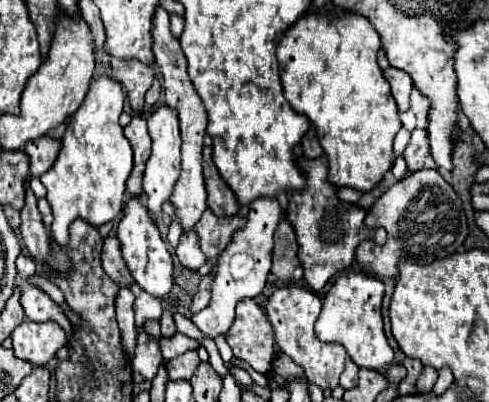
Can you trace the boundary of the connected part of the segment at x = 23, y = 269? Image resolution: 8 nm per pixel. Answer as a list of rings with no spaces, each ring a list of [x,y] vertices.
[[[21,256],[21,258],[17,258],[17,270],[19,270],[19,274],[29,278],[29,276],[33,276],[37,272],[37,264],[35,264],[33,258]]]

